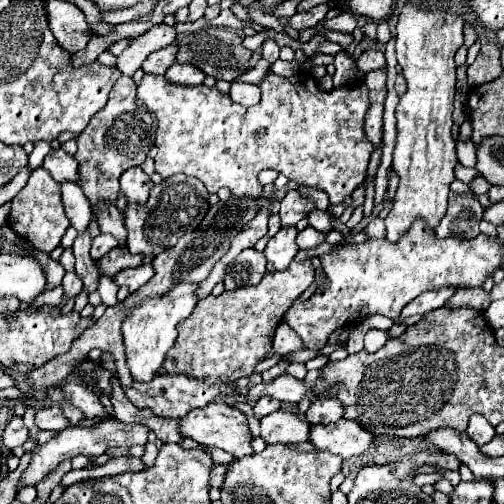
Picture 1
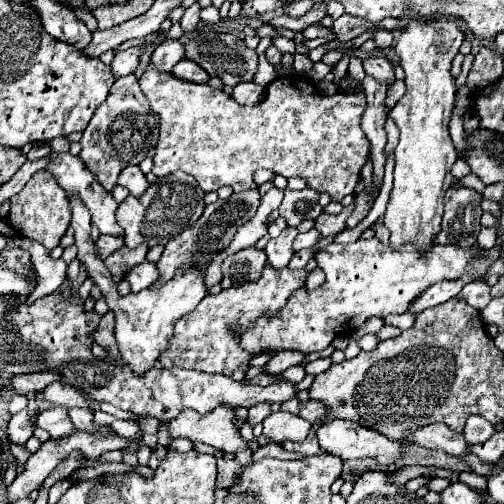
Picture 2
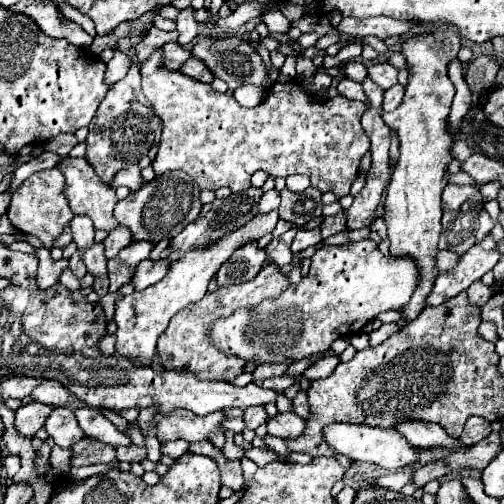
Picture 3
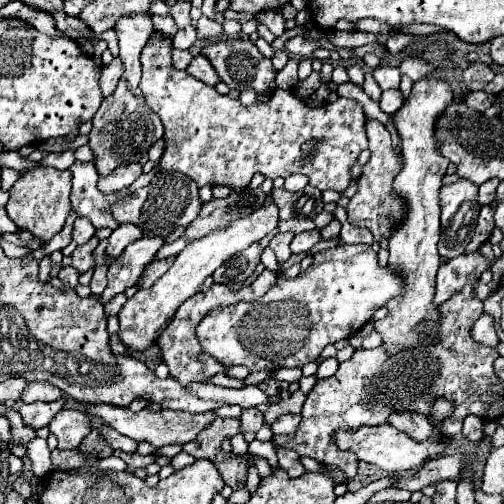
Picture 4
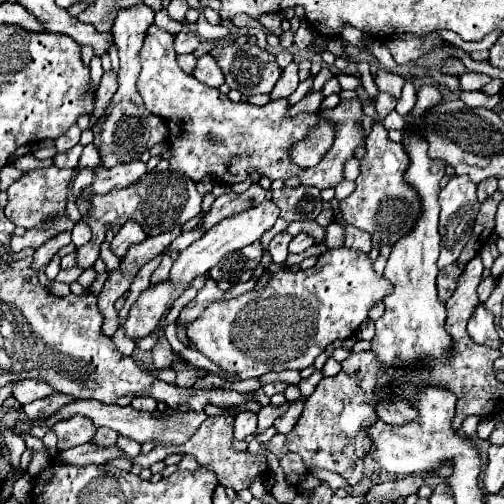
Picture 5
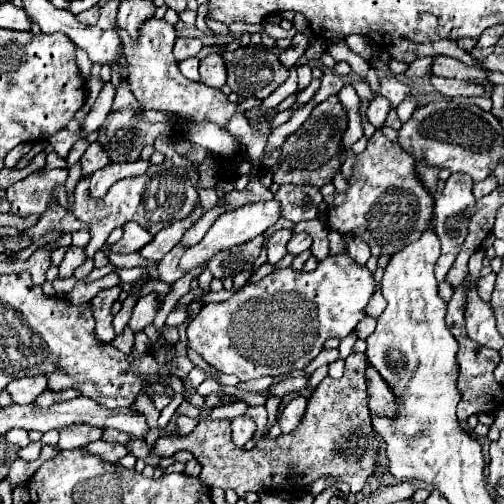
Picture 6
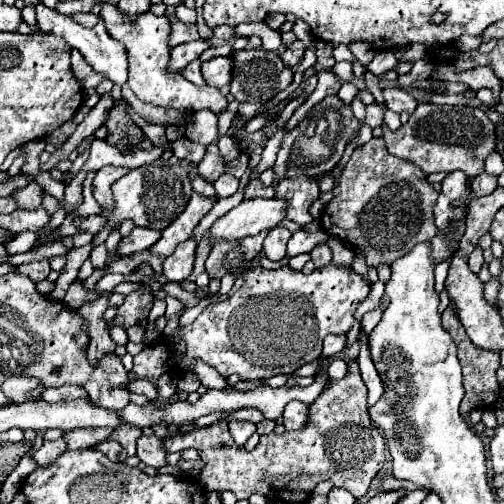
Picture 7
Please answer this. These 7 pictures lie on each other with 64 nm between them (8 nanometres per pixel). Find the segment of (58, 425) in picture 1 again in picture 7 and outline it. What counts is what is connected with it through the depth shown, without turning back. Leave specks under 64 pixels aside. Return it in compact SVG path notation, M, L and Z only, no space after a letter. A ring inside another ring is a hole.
M78 428L64 434L64 442L68 448L92 448L98 442L104 442L110 436L112 428Z

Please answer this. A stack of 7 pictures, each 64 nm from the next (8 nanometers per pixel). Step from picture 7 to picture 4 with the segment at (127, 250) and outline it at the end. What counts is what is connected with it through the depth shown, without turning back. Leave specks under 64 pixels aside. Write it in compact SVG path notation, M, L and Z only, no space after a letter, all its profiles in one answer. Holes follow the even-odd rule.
M120 224L120 226L112 232L112 236L108 238L106 254L112 256L112 258L116 258L116 256L122 254L122 250L124 250L128 244L132 244L132 242L138 240L138 238L142 238L142 232L140 232L138 226L134 226L134 224Z

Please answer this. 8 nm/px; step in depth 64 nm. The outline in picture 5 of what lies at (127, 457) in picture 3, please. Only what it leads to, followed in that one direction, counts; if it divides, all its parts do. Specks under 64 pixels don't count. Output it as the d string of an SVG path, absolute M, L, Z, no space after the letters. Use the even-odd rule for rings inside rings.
M210 416L198 428L198 432L186 443L180 444L180 446L154 446L150 454L146 454L146 456L138 454L138 456L132 458L132 462L138 464L138 466L142 466L142 468L150 468L154 462L164 460L168 454L191 453L198 460L198 464L204 464L204 466L208 466L210 470L216 472L216 476L218 476L218 480L220 480L222 486L232 488L236 492L244 490L244 488L250 486L250 482L252 482L254 476L260 476L268 468L268 464L266 464L264 456L254 456L250 452L236 452L232 448L232 436L234 436L232 424L234 424L232 416Z

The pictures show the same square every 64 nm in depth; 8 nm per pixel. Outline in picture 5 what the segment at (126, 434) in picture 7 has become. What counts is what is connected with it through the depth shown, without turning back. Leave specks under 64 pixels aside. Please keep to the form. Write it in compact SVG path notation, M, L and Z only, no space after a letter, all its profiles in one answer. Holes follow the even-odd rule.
M98 428L96 430L96 438L92 438L92 444L108 448L108 446L116 444L116 436L118 436L118 432L114 432L110 428Z

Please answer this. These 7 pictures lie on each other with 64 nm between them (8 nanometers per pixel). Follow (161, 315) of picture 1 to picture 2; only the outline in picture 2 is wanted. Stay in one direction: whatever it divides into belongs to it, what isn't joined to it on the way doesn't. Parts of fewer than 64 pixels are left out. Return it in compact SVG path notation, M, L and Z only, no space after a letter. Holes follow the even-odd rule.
M68 196L68 202L70 202L70 212L72 212L70 226L74 228L74 234L76 234L78 258L86 264L86 268L88 268L94 284L100 288L106 304L116 314L116 340L118 340L118 348L122 352L122 362L128 368L132 368L132 372L136 376L144 376L144 372L148 372L150 368L154 368L158 364L160 354L164 352L164 348L168 348L168 340L174 334L176 320L180 320L188 312L192 312L198 306L198 302L206 296L204 276L198 270L194 270L194 268L180 270L160 290L146 288L146 290L142 290L138 294L120 296L116 292L116 282L112 280L110 272L106 270L102 258L94 254L94 248L92 248L94 242L90 238L90 216L88 216L88 208L84 208L84 204L80 204L80 200L76 200L76 196Z

